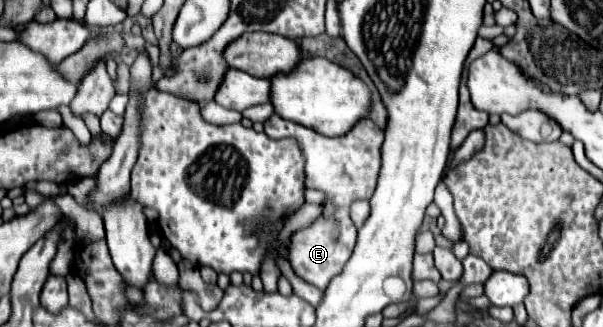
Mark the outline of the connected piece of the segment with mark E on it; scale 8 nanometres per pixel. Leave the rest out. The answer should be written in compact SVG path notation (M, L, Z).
M271 115L265 121L265 133L273 139L291 137L299 141L299 147L305 157L305 185L309 189L319 189L327 193L329 201L325 203L323 219L317 219L313 225L299 229L291 235L289 247L289 263L295 273L307 283L319 287L321 291L327 287L331 277L341 273L343 265L353 253L357 229L351 221L349 207L356 199L369 200L377 186L377 175L381 169L381 145L383 131L371 121L361 121L353 131L343 137L323 137L309 127L303 127L295 121L283 119L279 115Z

